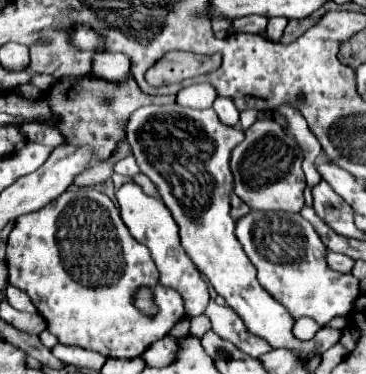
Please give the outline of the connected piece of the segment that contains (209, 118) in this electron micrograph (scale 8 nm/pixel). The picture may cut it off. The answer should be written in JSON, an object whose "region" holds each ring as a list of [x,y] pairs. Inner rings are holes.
{"region":[[[173,102],[161,106],[151,104],[135,110],[125,132],[139,170],[157,186],[161,200],[171,210],[179,226],[181,246],[197,270],[213,284],[217,294],[225,298],[227,306],[243,318],[251,334],[265,338],[273,348],[297,350],[303,358],[311,352],[325,352],[341,340],[343,330],[329,326],[321,328],[317,338],[309,342],[293,338],[291,314],[287,314],[287,310],[259,286],[255,266],[245,256],[233,234],[235,220],[229,216],[233,174],[229,170],[229,158],[231,150],[243,140],[243,130],[239,126],[223,124],[213,108],[193,110]]]}

